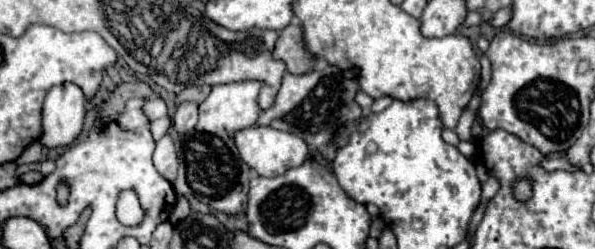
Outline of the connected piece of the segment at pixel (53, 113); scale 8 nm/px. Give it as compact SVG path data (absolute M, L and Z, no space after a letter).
M62 83L52 87L42 109L44 133L40 143L46 147L66 147L74 143L82 131L84 103L86 97L78 85Z

